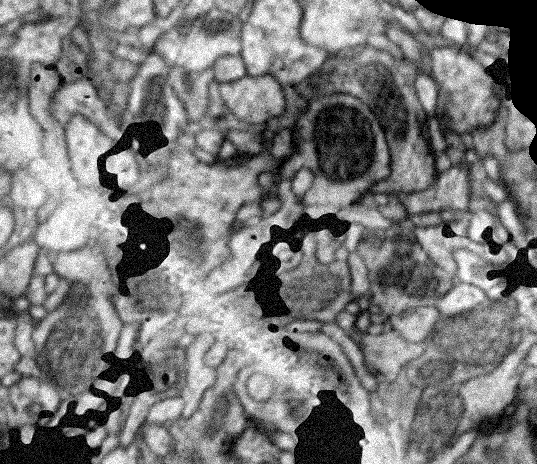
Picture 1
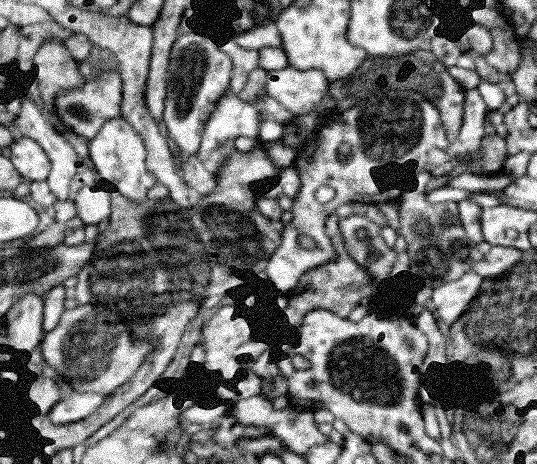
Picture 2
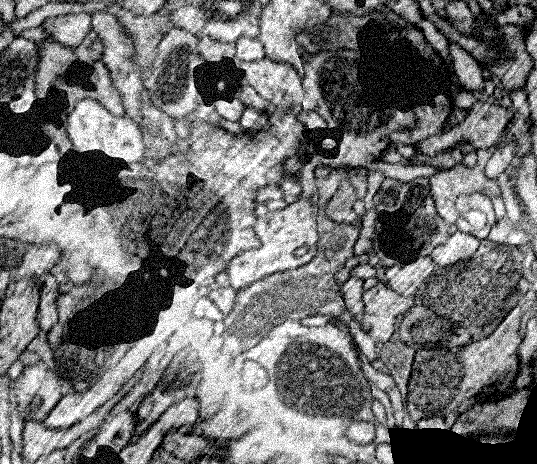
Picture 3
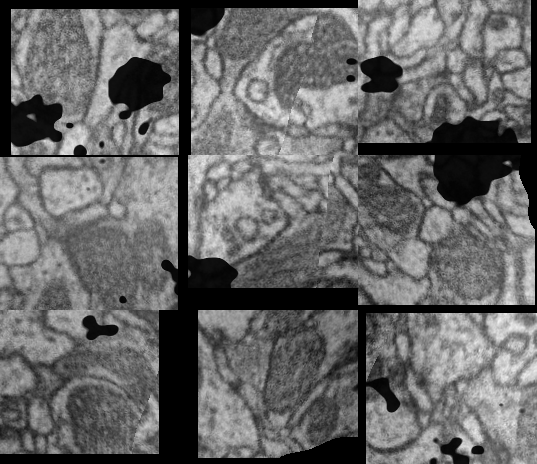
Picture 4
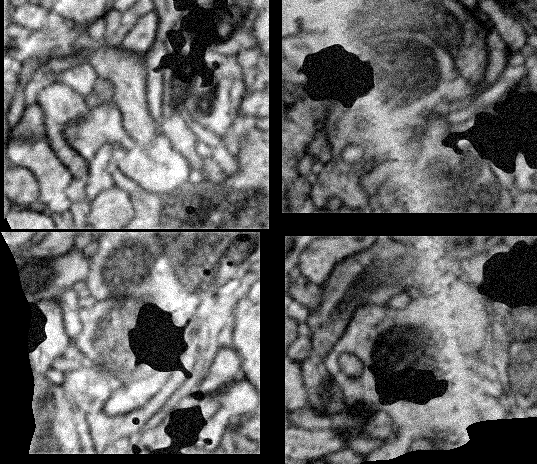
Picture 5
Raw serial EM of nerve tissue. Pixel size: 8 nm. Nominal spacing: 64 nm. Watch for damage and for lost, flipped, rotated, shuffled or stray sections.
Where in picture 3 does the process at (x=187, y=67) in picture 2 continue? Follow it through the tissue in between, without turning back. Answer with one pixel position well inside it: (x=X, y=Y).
(x=179, y=81)

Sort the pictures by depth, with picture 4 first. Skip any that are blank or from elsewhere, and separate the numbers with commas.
4, 1, 3, 5, 2

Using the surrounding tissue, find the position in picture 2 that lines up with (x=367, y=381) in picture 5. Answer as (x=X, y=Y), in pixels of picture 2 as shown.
(x=314, y=380)

